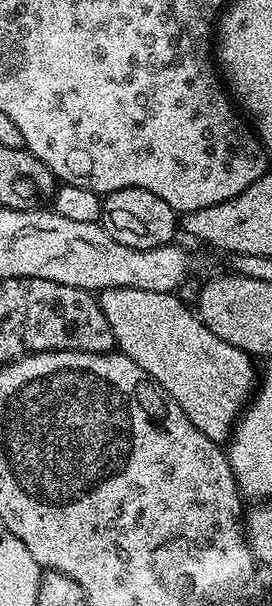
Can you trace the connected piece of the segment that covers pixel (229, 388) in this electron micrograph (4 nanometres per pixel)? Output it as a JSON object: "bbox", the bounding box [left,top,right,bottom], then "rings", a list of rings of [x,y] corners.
{"bbox":[97,287,256,445],"rings":[[[110,287],[97,296],[97,301],[112,329],[117,350],[140,365],[146,376],[154,380],[172,401],[176,401],[176,405],[180,405],[188,421],[192,421],[204,437],[219,445],[225,444],[248,396],[256,387],[256,367],[254,371],[255,360],[252,356],[216,337],[216,333],[209,331],[197,314],[178,299],[177,294],[135,287]]]}

